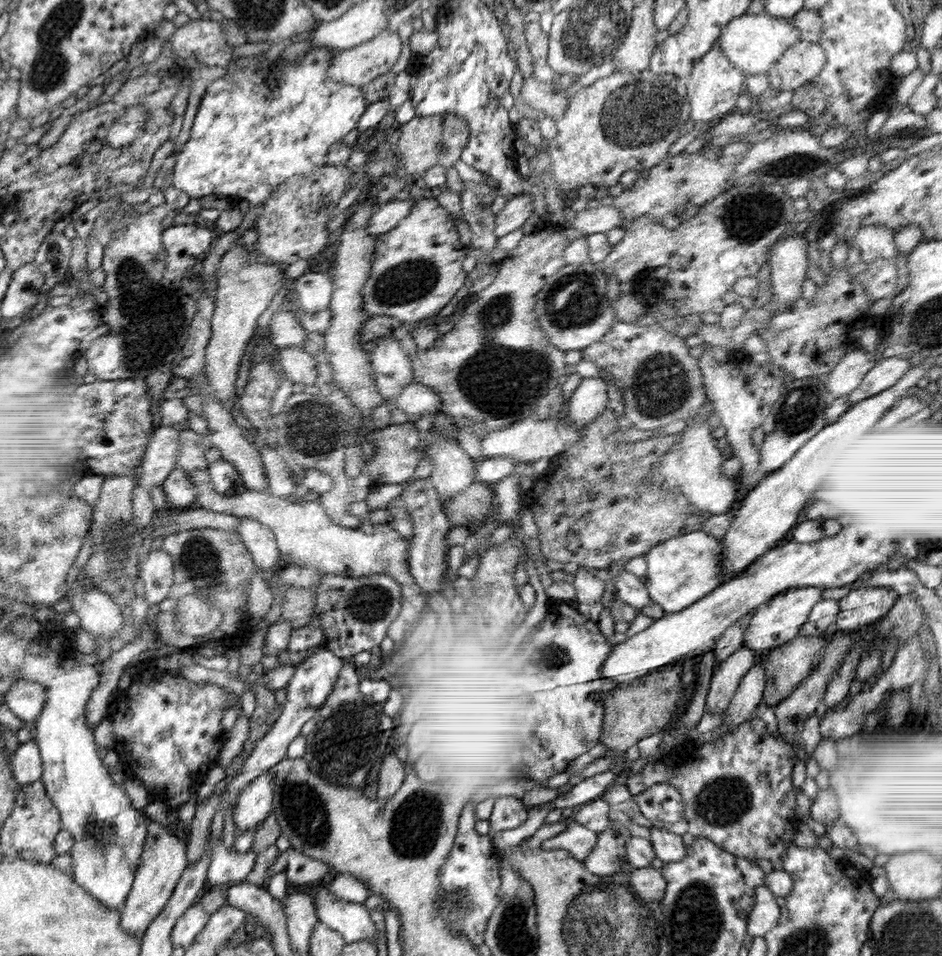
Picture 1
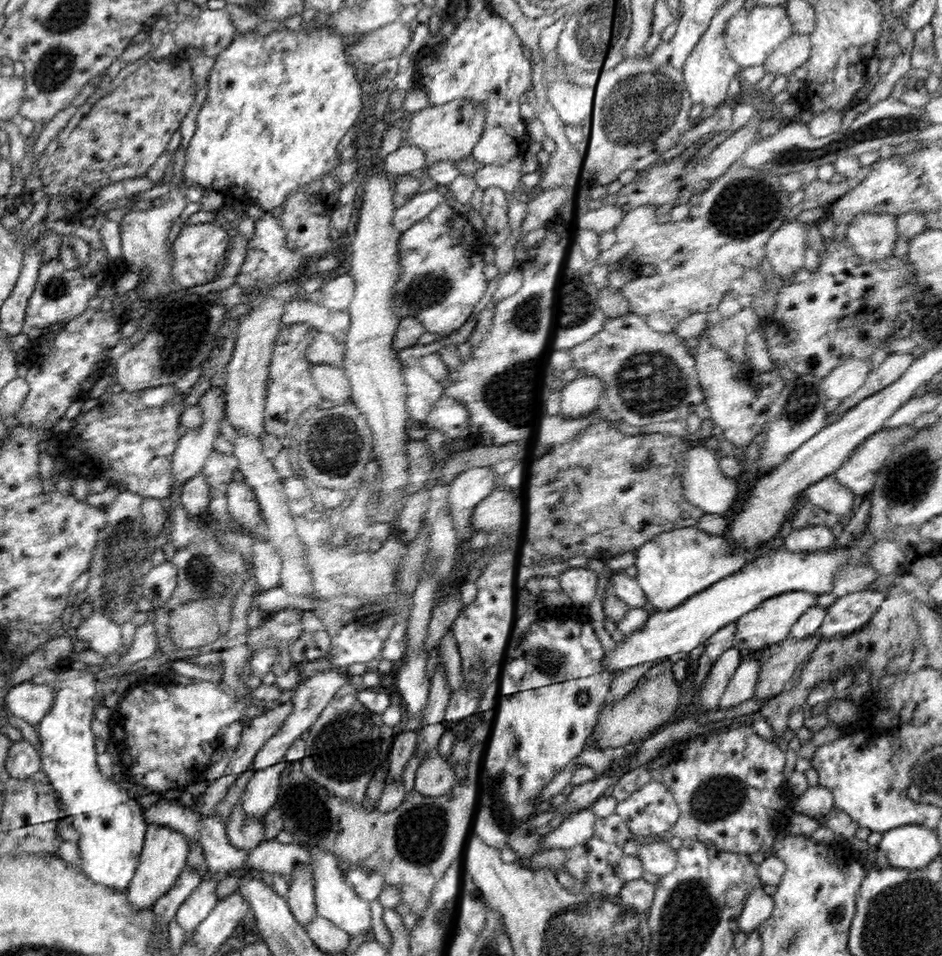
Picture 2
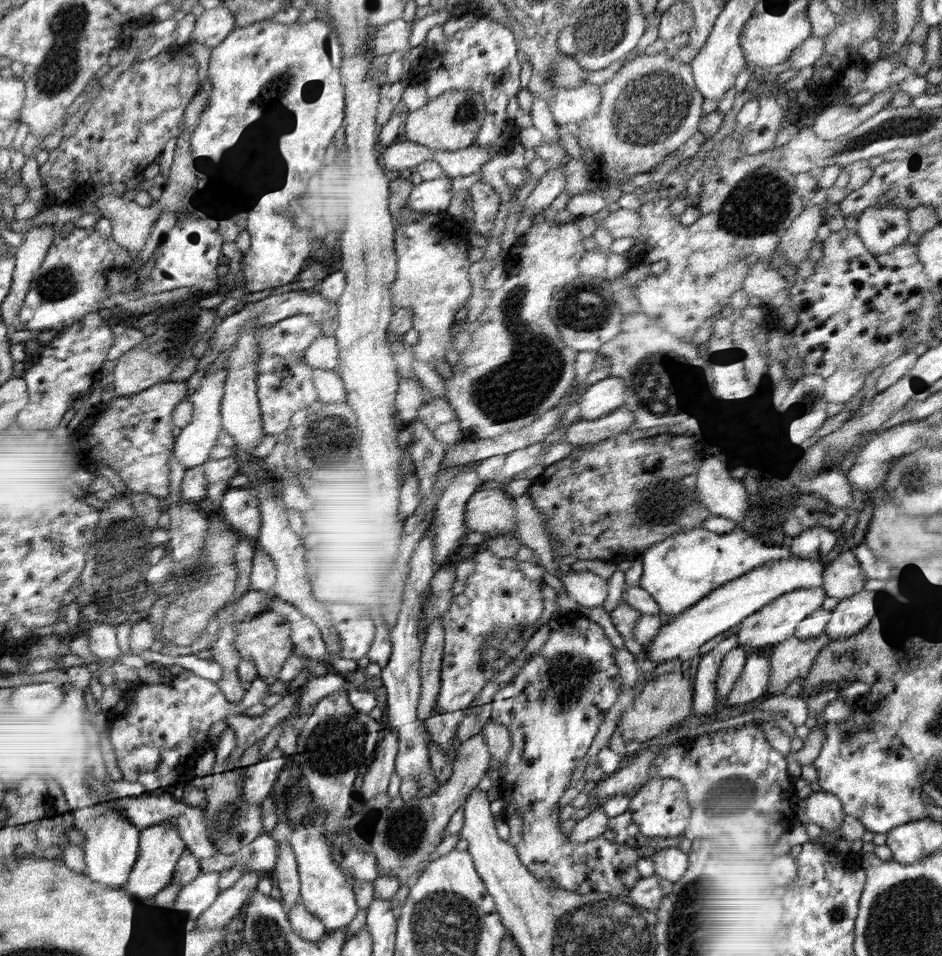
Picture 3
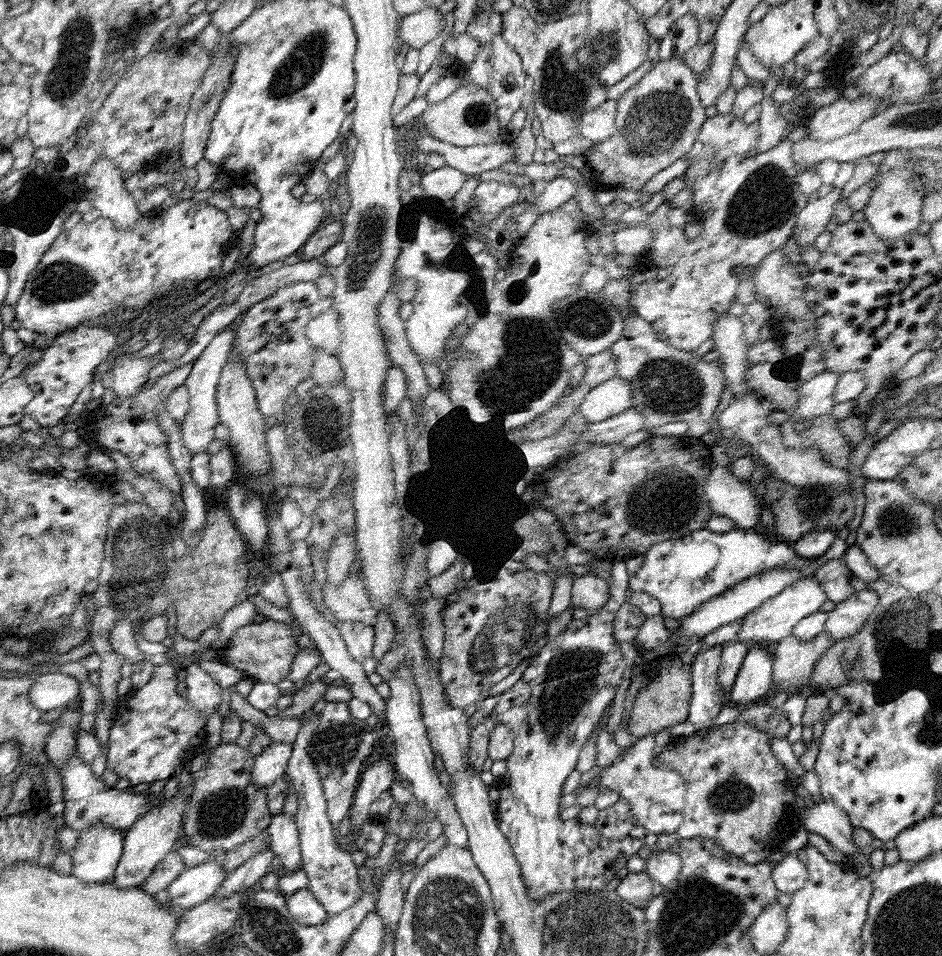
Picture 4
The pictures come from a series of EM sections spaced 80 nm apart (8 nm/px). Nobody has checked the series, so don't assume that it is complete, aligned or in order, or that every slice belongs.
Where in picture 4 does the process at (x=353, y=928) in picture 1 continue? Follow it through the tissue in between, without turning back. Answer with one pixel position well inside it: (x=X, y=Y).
(x=333, y=872)

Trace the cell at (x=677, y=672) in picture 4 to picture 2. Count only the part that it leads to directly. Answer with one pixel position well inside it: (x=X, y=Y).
(x=644, y=712)

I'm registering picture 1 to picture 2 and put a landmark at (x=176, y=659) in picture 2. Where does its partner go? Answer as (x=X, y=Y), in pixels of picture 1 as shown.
(x=179, y=648)

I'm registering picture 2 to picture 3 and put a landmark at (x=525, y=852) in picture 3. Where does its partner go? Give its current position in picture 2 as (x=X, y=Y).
(x=513, y=850)

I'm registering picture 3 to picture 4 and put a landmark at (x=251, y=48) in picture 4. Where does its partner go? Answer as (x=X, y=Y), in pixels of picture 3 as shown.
(x=237, y=60)

